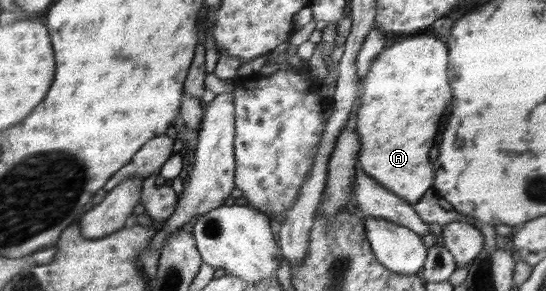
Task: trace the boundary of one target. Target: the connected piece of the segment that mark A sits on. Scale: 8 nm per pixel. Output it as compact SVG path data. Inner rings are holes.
M433 35L408 36L391 47L386 47L377 59L373 60L372 71L361 83L360 107L356 112L357 135L361 137L361 153L359 165L371 177L377 177L385 189L392 191L415 205L423 199L433 181L433 167L429 163L429 151L435 143L437 123L445 113L445 105L449 105L451 89L447 81L447 47L445 40L439 41Z

